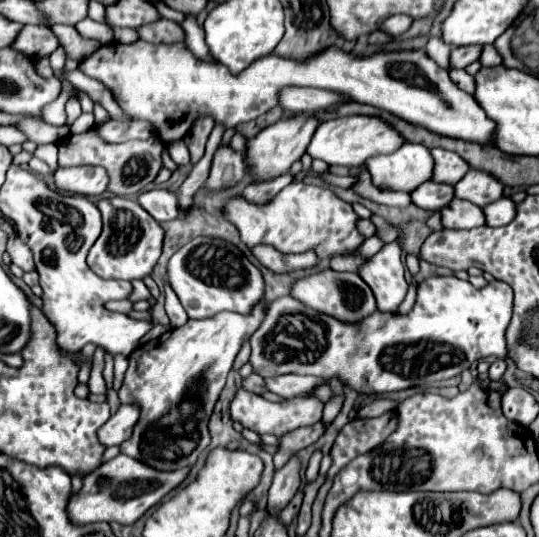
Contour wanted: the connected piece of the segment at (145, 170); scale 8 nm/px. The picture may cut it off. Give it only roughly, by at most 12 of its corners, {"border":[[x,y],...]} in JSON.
{"border":[[94,130],[60,144],[58,166],[102,166],[108,190],[134,196],[154,182],[158,138],[106,144]]}

